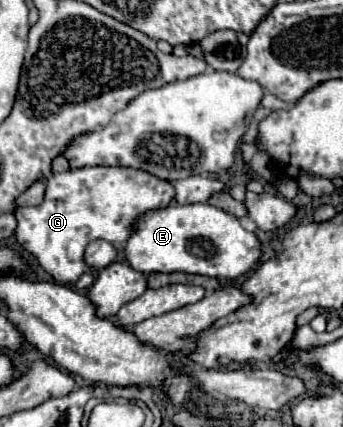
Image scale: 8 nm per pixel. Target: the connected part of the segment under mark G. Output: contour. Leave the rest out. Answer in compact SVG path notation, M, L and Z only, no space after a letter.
M82 167L54 173L46 183L44 201L40 205L16 209L16 239L58 283L76 283L78 277L90 269L84 261L84 249L90 241L106 239L120 249L144 213L168 207L172 199L174 187L142 169Z

